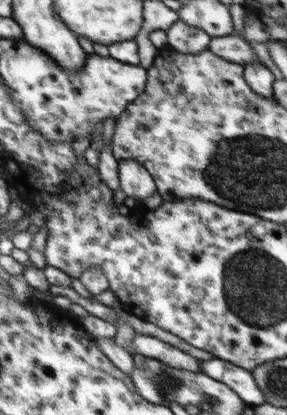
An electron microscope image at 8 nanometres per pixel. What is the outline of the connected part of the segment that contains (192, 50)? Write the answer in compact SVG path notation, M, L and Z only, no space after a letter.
M179 20L168 32L170 46L175 47L181 54L201 54L210 50L213 37L201 27L189 25Z

